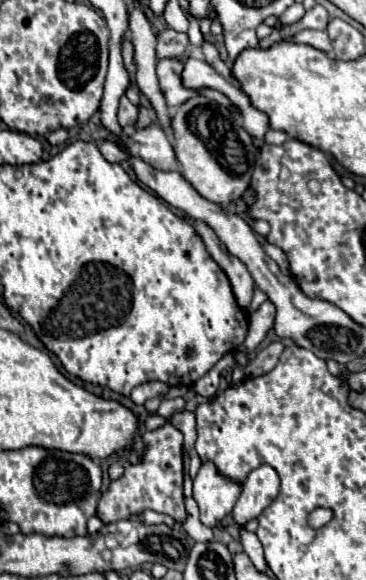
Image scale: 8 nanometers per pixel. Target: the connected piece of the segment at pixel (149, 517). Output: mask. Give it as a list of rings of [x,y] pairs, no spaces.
[[[147,509],[147,511],[143,513],[143,521],[145,521],[147,525],[155,525],[155,523],[173,525],[173,519],[171,519],[169,515],[161,515],[161,513],[155,513],[155,511],[151,511],[151,509]]]

